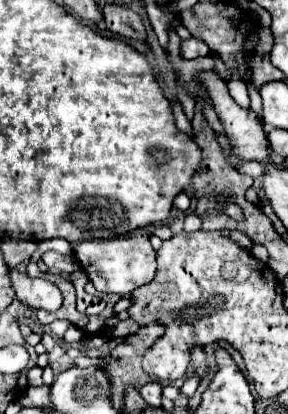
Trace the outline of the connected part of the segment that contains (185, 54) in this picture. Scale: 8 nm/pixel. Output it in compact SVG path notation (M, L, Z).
M189 37L189 39L181 41L181 57L183 59L195 59L199 55L209 55L209 47L201 39Z

